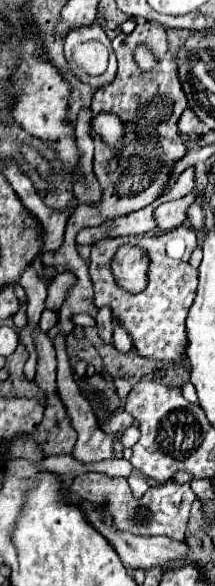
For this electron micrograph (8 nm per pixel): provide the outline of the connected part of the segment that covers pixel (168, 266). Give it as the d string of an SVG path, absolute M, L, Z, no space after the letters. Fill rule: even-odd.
M179 226L161 236L125 236L125 238L105 238L93 244L91 250L91 280L95 284L95 306L109 306L113 316L127 328L133 338L133 346L139 354L155 360L177 360L187 344L185 332L185 316L193 304L193 296L197 292L197 270L191 268L189 258L197 248L195 232L189 226ZM123 244L133 244L147 252L149 256L149 272L147 272L147 288L139 294L125 292L113 272L111 260Z

